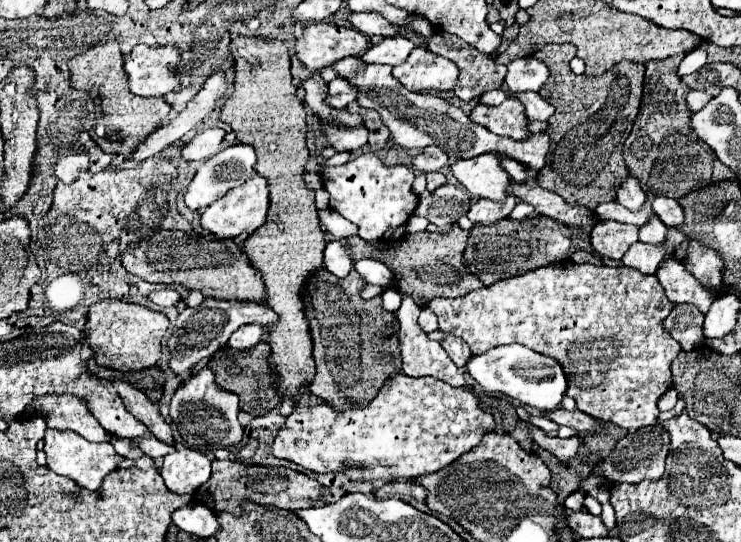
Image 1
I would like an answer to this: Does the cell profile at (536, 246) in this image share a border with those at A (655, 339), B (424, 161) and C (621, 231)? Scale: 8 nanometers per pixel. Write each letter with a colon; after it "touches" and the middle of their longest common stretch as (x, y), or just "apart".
A: touches (526, 271)
B: apart
C: touches (590, 240)

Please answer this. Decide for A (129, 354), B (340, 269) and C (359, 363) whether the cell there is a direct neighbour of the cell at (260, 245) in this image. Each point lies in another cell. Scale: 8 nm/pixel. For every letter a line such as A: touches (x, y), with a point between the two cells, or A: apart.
A: apart
B: touches (323, 255)
C: touches (309, 324)

